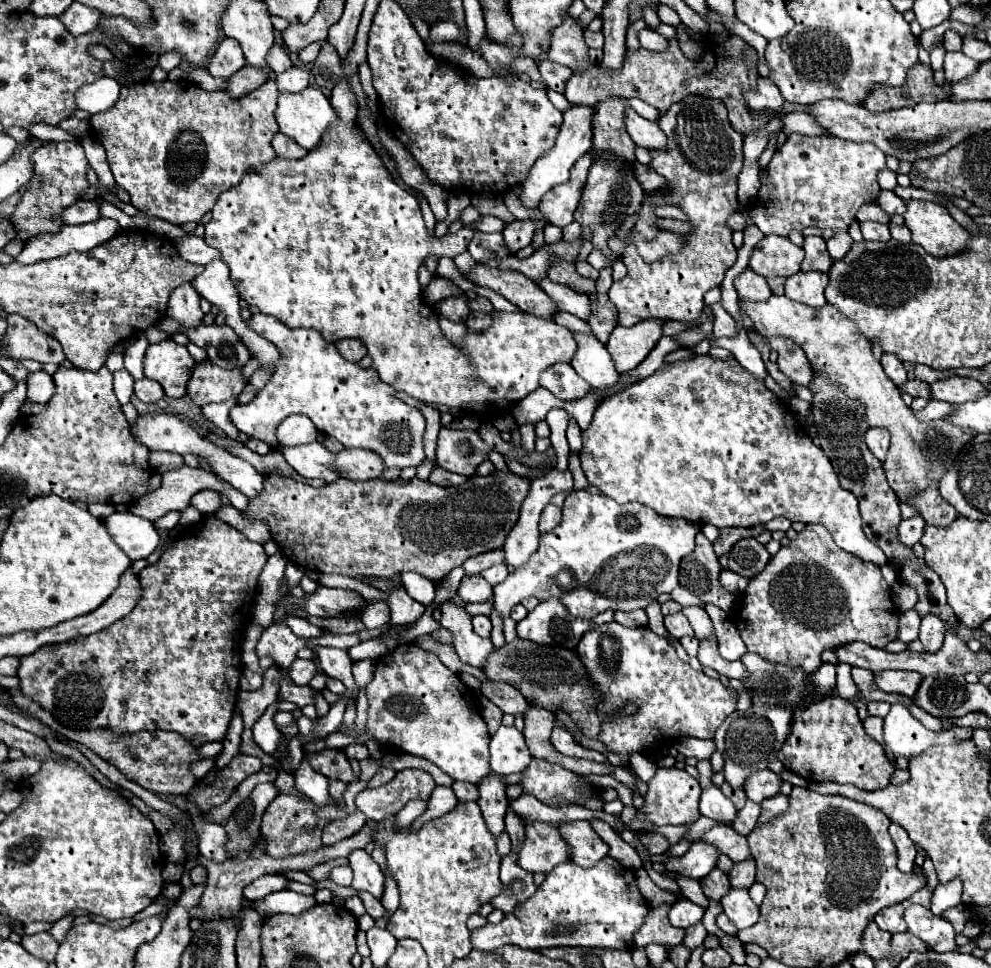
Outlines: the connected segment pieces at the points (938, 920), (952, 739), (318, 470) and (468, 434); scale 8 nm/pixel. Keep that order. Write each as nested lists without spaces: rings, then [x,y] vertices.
[[[910,905],[904,911],[904,921],[908,925],[908,931],[922,941],[926,941],[934,951],[954,951],[954,927],[950,921],[944,917],[934,915],[928,907],[924,905]]]
[[[894,703],[890,713],[884,717],[884,743],[894,753],[894,757],[918,757],[930,747],[958,747],[970,739],[958,739],[954,733],[944,731],[936,733],[926,729],[916,721],[908,709],[900,703]]]
[[[318,441],[296,447],[280,447],[280,451],[288,465],[294,467],[302,477],[318,477],[328,483],[338,479],[338,475],[332,471],[334,453],[324,449]]]
[[[440,429],[436,461],[438,467],[458,473],[458,475],[474,475],[476,467],[488,459],[490,447],[480,439],[476,431],[454,431]]]

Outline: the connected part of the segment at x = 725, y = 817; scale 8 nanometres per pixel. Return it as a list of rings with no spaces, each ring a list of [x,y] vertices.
[[[714,785],[702,789],[700,797],[700,813],[706,817],[712,817],[716,821],[734,821],[736,819],[736,807],[734,803]]]

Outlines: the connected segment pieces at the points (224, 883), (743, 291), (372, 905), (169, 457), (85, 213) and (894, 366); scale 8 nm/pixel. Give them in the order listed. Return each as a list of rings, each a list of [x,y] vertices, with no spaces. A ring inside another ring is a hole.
[[[364,825],[358,833],[354,833],[352,837],[348,839],[342,839],[330,847],[322,847],[318,849],[316,853],[310,853],[310,855],[296,855],[296,857],[288,857],[288,859],[274,859],[270,855],[264,855],[262,859],[254,859],[254,857],[248,857],[246,861],[238,861],[238,859],[228,859],[224,863],[214,863],[214,861],[208,861],[204,859],[202,855],[196,857],[196,863],[204,865],[208,869],[208,887],[204,891],[204,895],[200,897],[200,911],[206,919],[220,919],[220,917],[238,917],[240,909],[242,909],[242,889],[252,883],[256,877],[260,877],[262,873],[282,873],[282,871],[306,871],[310,869],[310,865],[316,865],[316,863],[322,863],[326,859],[334,859],[334,857],[348,857],[354,849],[364,849],[370,841],[374,841],[374,829],[370,825]]]
[[[746,269],[742,275],[734,279],[734,287],[738,291],[740,301],[766,301],[772,297],[772,291],[766,279],[752,269]]]
[[[358,893],[358,897],[362,899],[362,903],[364,903],[364,907],[366,907],[366,913],[368,913],[370,917],[378,919],[378,917],[384,917],[384,915],[386,915],[384,907],[380,905],[380,901],[378,901],[376,897],[370,897],[370,893]]]
[[[150,451],[150,467],[156,473],[166,473],[170,469],[178,469],[180,465],[184,465],[182,455],[178,453],[168,453],[168,451]]]
[[[78,199],[64,213],[66,225],[82,225],[100,219],[100,203],[98,199]]]
[[[886,353],[884,357],[882,357],[882,367],[884,367],[884,371],[886,371],[886,375],[896,383],[896,385],[902,385],[904,381],[906,381],[906,369],[904,369],[904,365],[902,365],[902,361],[898,361],[894,355],[890,355],[890,353]]]

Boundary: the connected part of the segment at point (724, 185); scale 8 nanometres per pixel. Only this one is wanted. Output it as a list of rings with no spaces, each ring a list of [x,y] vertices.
[[[690,95],[674,103],[674,109],[660,113],[656,123],[666,133],[668,143],[664,149],[648,149],[652,157],[648,167],[666,179],[666,187],[644,193],[644,203],[638,211],[632,233],[650,235],[650,229],[660,229],[654,203],[678,205],[688,215],[690,231],[684,235],[686,241],[678,253],[668,253],[654,263],[646,263],[634,241],[628,239],[622,255],[628,275],[610,287],[608,297],[618,309],[617,322],[621,326],[632,327],[646,319],[672,319],[692,321],[686,329],[690,331],[700,327],[704,293],[720,285],[726,269],[736,261],[732,229],[726,221],[734,211],[738,211],[736,179],[742,169],[744,137],[732,127],[726,105],[702,95]]]

